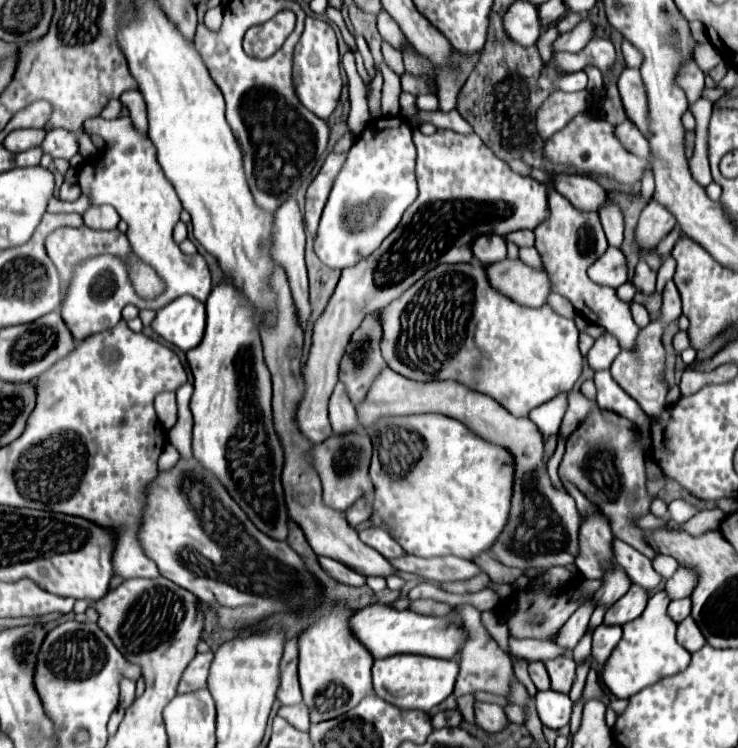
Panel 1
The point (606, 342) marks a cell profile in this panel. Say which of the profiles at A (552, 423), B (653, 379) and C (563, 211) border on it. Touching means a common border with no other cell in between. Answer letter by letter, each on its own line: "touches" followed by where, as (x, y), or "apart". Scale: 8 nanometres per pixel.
A: apart
B: touches (615, 358)
C: touches (616, 338)

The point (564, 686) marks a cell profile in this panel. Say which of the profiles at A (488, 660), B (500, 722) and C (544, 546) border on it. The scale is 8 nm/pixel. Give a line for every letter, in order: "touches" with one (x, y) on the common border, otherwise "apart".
A: apart
B: apart
C: apart

